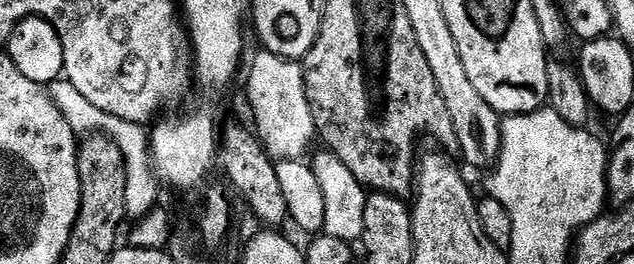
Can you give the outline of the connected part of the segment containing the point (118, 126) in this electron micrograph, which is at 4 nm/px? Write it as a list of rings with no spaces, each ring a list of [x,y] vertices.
[[[65,79],[51,81],[48,86],[51,99],[60,107],[62,114],[68,119],[68,127],[72,127],[75,135],[102,134],[120,147],[122,158],[126,160],[126,215],[127,218],[137,219],[143,217],[149,209],[155,208],[158,201],[158,185],[160,178],[154,172],[154,162],[150,152],[150,139],[147,130],[136,123],[128,123],[128,119],[120,119],[116,115],[108,115],[108,111],[100,111],[95,107],[72,83]]]

